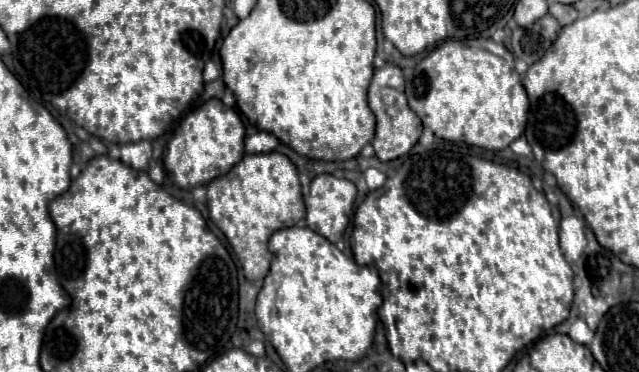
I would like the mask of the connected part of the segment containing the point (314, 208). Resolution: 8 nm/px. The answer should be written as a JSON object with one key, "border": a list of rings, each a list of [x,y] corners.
{"border":[[[320,174],[310,184],[310,194],[304,196],[306,207],[306,226],[316,234],[328,238],[330,242],[338,242],[342,232],[349,224],[354,212],[354,200],[357,197],[357,188],[346,178],[336,178],[332,174]]]}

